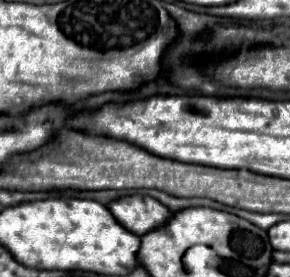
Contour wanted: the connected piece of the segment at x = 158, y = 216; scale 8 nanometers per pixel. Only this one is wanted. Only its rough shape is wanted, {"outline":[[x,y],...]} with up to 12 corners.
{"outline":[[140,194],[108,204],[126,230],[138,236],[172,216],[164,204]]}

